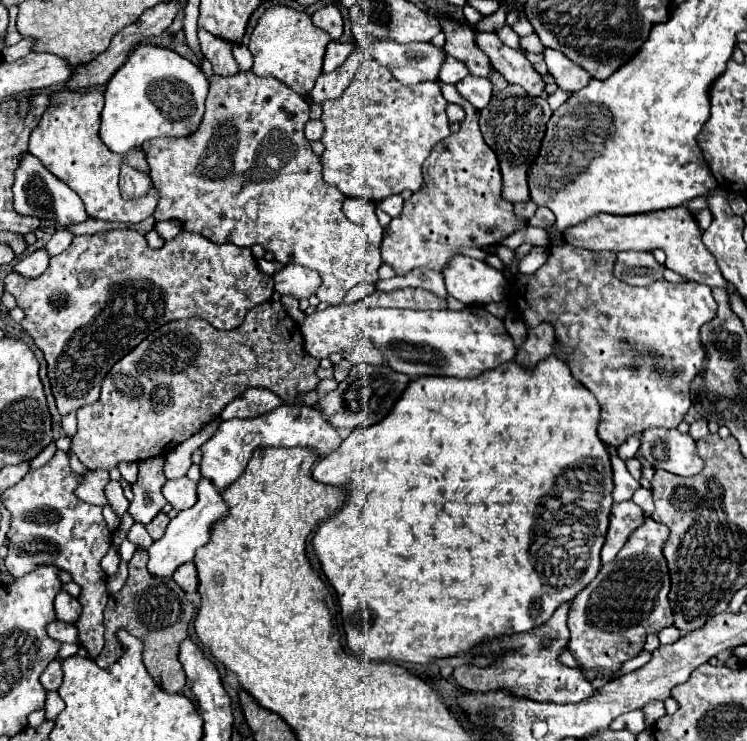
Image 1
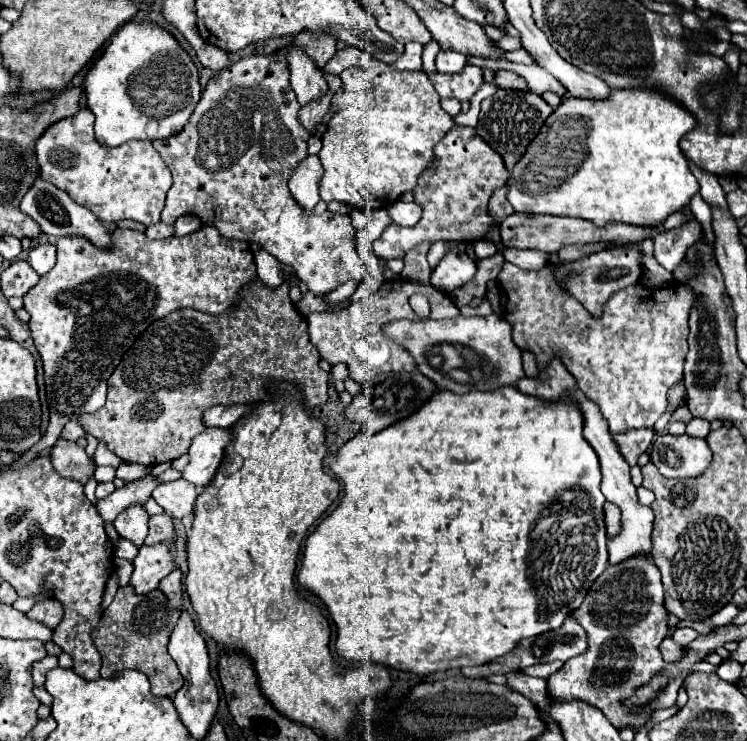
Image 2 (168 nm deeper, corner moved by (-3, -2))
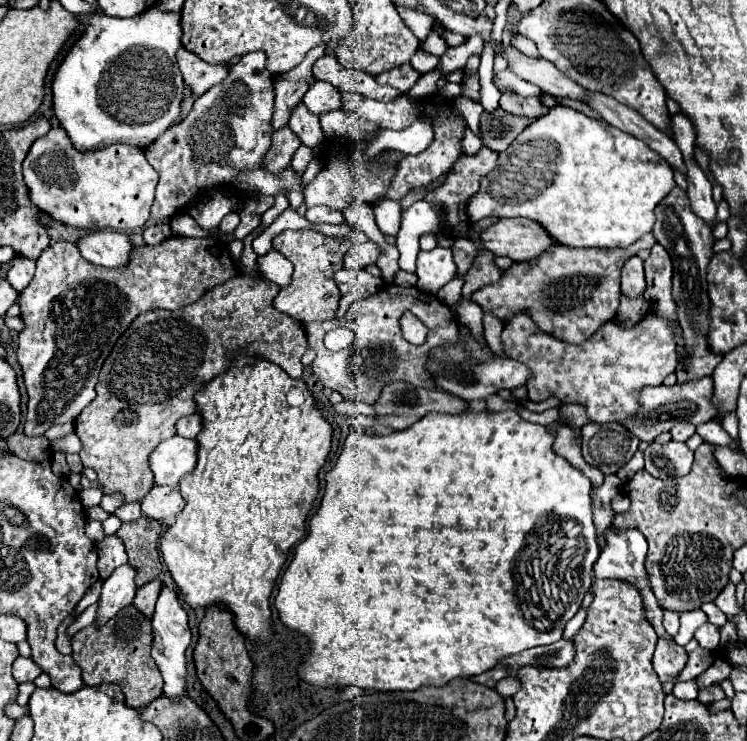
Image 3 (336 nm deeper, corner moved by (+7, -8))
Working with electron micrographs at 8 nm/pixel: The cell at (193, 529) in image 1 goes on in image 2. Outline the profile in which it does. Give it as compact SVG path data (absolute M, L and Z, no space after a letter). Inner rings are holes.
M162 544L140 546L132 566L130 586L136 594L148 594L150 590L156 590L158 582L174 570L174 554Z

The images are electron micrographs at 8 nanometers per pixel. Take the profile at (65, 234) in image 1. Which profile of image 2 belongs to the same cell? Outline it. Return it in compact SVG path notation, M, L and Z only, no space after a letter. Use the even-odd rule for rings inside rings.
M40 244L40 246L34 246L32 250L30 250L30 254L28 254L28 264L34 268L34 272L36 274L40 274L40 276L44 276L52 266L54 266L54 262L56 262L56 250L54 250L56 246L54 244Z

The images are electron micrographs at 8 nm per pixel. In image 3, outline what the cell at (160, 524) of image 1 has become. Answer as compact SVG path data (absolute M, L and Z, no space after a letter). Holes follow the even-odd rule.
M140 518L136 522L124 522L116 534L126 544L128 562L136 564L138 568L138 586L158 578L162 572L162 560L158 552L162 526L158 520Z

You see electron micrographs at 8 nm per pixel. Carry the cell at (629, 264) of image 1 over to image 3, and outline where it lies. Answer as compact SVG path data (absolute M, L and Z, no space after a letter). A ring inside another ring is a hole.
M648 232L627 248L604 250L554 246L530 262L516 262L512 268L502 272L502 278L496 284L474 292L472 300L484 310L492 310L502 322L508 320L516 310L526 308L538 328L556 334L566 342L580 344L588 340L606 320L616 316L620 302L622 262L641 249L651 249L654 242L654 234Z

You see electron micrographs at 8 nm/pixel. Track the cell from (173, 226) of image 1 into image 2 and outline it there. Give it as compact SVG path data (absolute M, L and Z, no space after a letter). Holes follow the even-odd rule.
M194 214L182 216L180 220L176 220L174 228L176 228L176 236L186 236L186 234L192 234L194 230L198 230L198 228L200 228L200 218L196 218Z

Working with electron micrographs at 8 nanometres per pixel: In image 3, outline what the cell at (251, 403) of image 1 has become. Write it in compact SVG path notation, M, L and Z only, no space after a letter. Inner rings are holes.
M192 414L184 416L184 420L178 420L178 436L196 438L200 432L202 432L202 416Z

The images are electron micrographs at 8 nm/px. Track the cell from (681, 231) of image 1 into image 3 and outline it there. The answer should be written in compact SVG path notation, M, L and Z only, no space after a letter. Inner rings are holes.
M502 218L480 236L484 248L496 256L508 256L516 262L528 262L538 258L548 248L556 246L546 228L528 218Z

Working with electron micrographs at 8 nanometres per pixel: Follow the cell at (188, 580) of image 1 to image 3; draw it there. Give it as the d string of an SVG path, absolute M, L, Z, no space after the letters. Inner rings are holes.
M152 580L150 584L144 584L138 592L136 592L136 598L134 598L134 606L138 606L138 610L142 610L142 614L146 616L152 616L154 614L154 606L156 606L156 600L160 596L160 590L162 590L162 580Z

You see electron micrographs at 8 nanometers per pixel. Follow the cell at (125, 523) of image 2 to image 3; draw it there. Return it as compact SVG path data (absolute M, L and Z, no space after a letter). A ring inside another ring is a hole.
M118 534L106 536L102 542L96 544L96 548L98 548L98 570L100 570L102 580L108 578L118 566L128 562L126 546Z

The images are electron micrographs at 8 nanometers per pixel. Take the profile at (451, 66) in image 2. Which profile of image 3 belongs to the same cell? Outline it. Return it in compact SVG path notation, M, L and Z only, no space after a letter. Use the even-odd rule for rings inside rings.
M418 50L418 52L410 58L410 64L412 64L418 72L426 74L426 72L430 72L430 70L434 70L434 68L438 66L438 58L432 56L432 54L428 54L428 52L424 52L424 50Z

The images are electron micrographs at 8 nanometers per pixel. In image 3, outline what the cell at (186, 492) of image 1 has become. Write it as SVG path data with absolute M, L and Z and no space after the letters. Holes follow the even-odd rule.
M154 486L144 498L142 498L142 514L170 524L178 512L184 508L184 498L180 496L178 490L166 488L166 486Z

